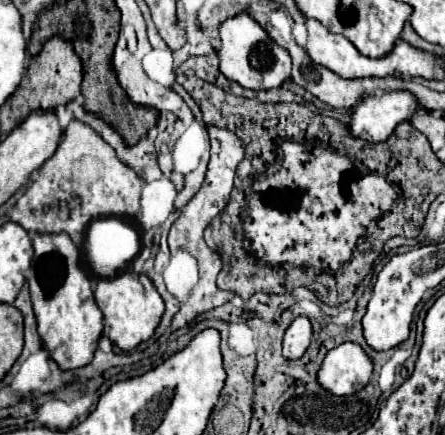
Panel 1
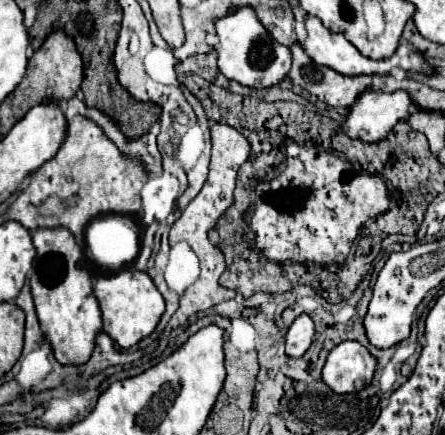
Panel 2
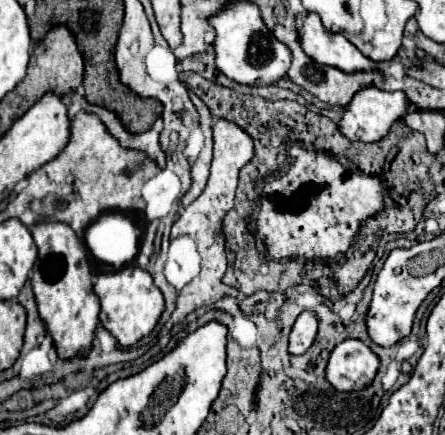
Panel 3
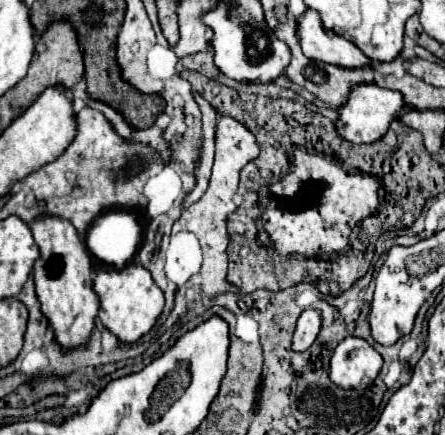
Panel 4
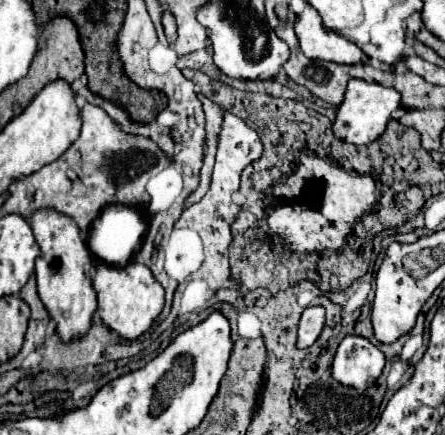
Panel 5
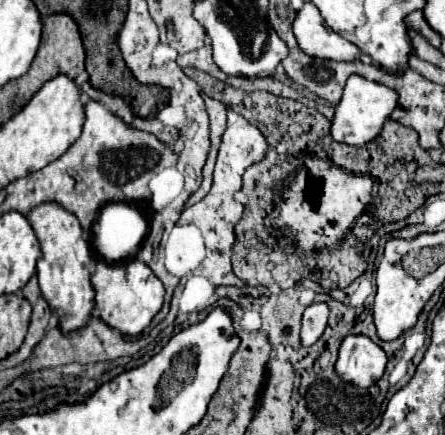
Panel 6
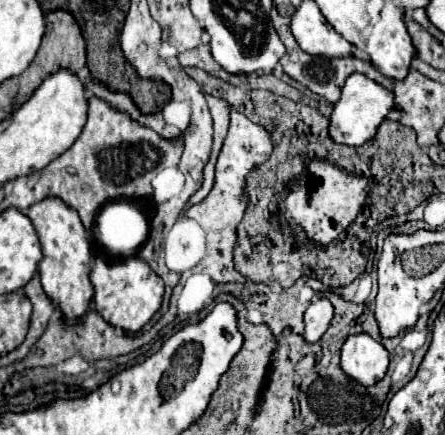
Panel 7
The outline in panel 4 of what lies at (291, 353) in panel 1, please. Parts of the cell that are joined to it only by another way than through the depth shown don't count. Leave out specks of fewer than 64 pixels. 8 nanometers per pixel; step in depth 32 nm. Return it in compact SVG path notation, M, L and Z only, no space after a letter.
M304 310L296 322L296 330L292 336L292 350L294 352L304 352L312 346L320 332L320 312L318 310Z

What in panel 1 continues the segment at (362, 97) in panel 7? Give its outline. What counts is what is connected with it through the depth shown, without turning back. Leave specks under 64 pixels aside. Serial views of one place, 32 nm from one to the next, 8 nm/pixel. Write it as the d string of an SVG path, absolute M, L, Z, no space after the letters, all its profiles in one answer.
M408 90L390 92L380 98L364 98L354 106L350 132L366 142L384 142L400 122L406 122L416 114L418 106L418 98Z

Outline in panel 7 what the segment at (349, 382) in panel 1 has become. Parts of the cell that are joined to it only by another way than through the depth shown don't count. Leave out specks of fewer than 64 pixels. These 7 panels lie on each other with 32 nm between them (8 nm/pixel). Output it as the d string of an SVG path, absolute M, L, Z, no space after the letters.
M368 334L348 336L340 350L342 372L360 386L372 386L384 378L390 356L386 348Z

